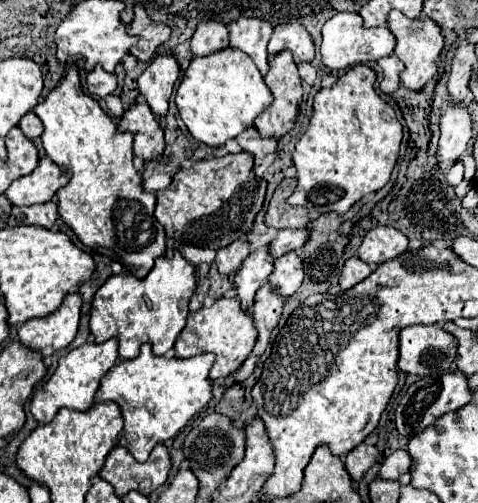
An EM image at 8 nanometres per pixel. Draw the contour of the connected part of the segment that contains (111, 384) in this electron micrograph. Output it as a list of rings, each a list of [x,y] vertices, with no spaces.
[[[143,345],[135,359],[117,361],[117,365],[101,379],[95,401],[115,401],[121,407],[125,429],[119,445],[127,447],[137,461],[147,461],[157,443],[175,437],[187,421],[211,401],[213,381],[209,381],[209,371],[213,361],[213,353],[195,355],[191,359],[167,359],[163,355],[153,355],[151,345]]]

